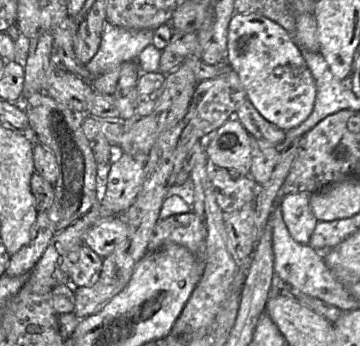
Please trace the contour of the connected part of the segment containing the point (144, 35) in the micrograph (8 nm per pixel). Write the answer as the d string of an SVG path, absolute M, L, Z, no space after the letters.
M106 21L98 51L85 65L91 77L119 68L128 61L137 59L140 52L151 44L154 30L130 30Z

